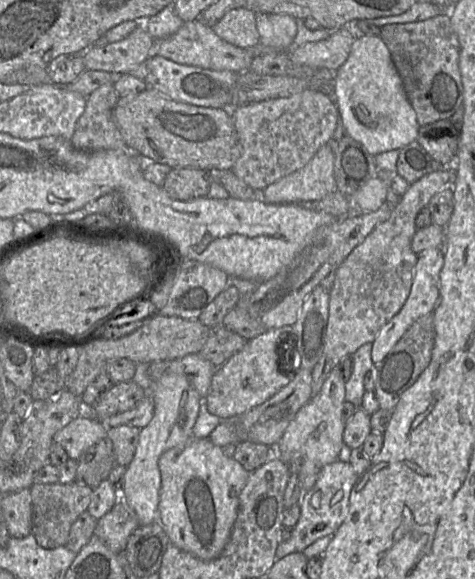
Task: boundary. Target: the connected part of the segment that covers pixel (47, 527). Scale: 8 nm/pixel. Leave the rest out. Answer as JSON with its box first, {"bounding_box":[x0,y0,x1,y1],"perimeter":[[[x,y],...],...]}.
{"bounding_box":[30,482,93,549],"perimeter":[[[77,482],[34,483],[30,487],[32,499],[32,534],[37,543],[45,549],[65,546],[71,526],[77,518],[88,510],[93,489]]]}

